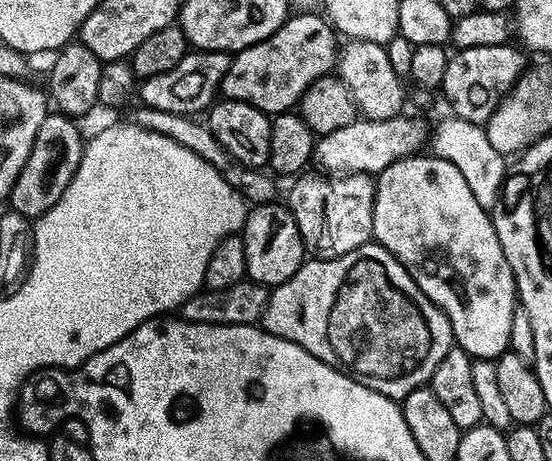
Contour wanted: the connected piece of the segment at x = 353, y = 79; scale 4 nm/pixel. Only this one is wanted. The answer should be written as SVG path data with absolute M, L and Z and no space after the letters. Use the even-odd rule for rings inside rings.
M349 39L339 48L335 70L338 78L350 89L357 112L365 119L382 121L405 110L404 83L388 56L388 50L383 43L357 39Z

